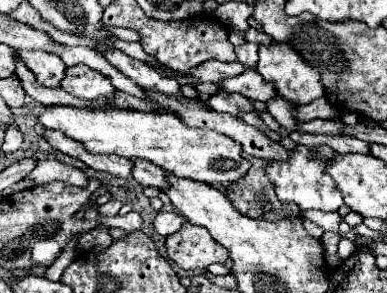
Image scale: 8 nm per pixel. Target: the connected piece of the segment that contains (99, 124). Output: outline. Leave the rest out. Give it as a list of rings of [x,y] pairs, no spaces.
[[[50,106],[44,108],[36,116],[36,120],[44,128],[60,130],[64,136],[80,142],[92,154],[116,154],[128,160],[142,158],[178,178],[188,178],[206,184],[236,182],[250,168],[250,162],[242,156],[242,146],[238,142],[214,130],[188,128],[170,112],[144,114],[120,108],[76,110],[70,106]]]

